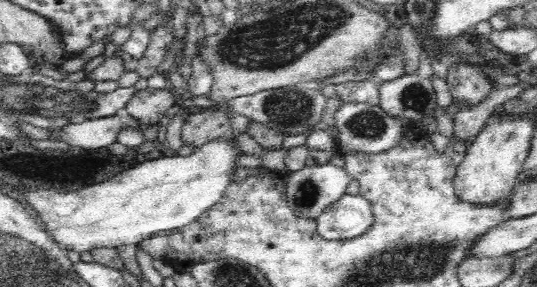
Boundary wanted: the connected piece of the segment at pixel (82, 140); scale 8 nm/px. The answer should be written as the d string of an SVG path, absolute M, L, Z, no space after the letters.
M112 115L87 119L82 123L70 123L64 129L50 129L58 141L63 141L75 148L98 149L116 143L126 129L142 133L144 127L139 119L126 115Z

